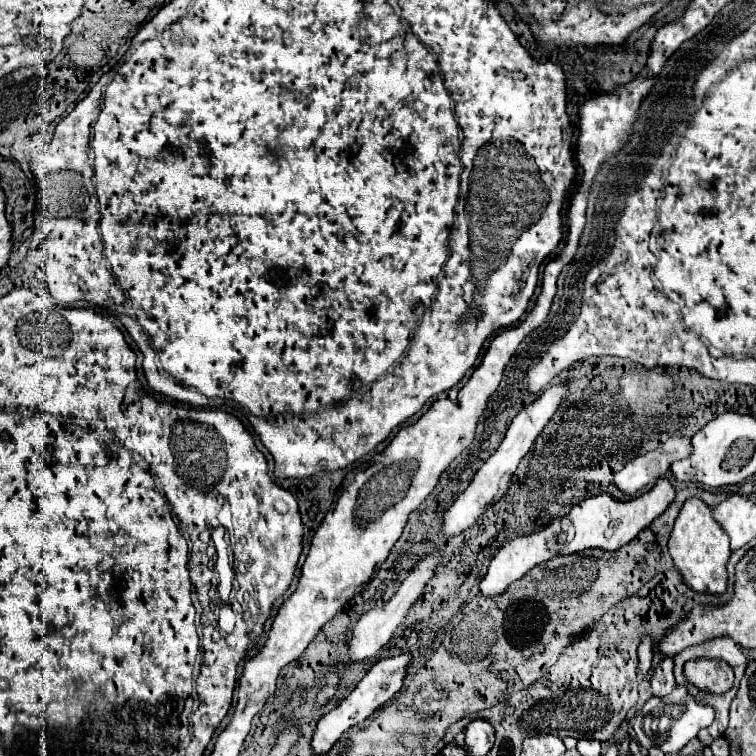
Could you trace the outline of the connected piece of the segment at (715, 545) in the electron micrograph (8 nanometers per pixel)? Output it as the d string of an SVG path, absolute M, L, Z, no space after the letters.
M689 498L673 526L673 532L669 536L669 554L683 574L683 580L687 586L691 586L697 592L709 592L709 594L723 594L727 588L727 562L731 556L729 548L729 536L723 532L719 522L713 518L711 508L701 498Z

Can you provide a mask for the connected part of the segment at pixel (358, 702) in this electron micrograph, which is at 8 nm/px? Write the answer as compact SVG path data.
M405 652L405 654L399 654L399 656L391 656L391 658L385 658L385 660L379 660L367 674L365 678L357 684L357 688L341 700L339 706L335 706L329 714L325 714L319 724L317 724L317 730L313 734L313 750L317 754L323 754L327 750L331 750L331 746L339 740L339 736L343 732L347 732L349 728L353 728L355 724L367 720L377 708L381 708L385 702L389 702L391 698L395 698L399 692L401 692L401 686L403 686L403 680L407 676L407 666L409 662L413 660L411 652Z

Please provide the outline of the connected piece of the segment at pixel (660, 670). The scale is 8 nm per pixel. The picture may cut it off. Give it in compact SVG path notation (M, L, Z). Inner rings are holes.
M663 658L655 662L653 676L651 676L651 690L655 696L663 697L671 693L675 688L673 678L673 658Z

